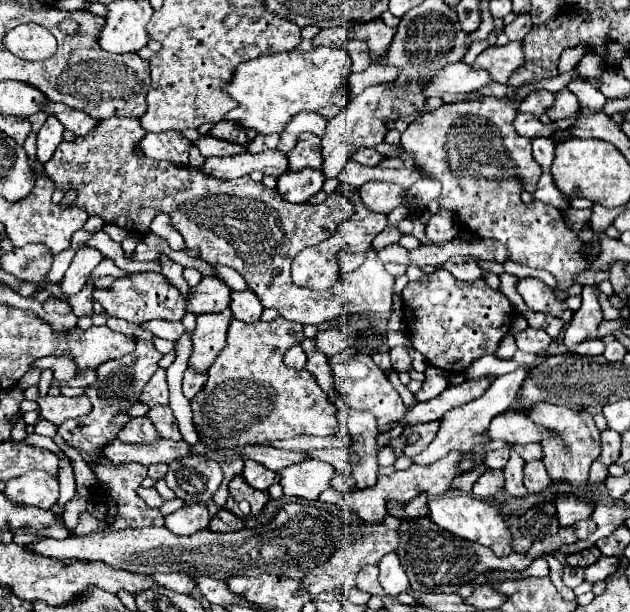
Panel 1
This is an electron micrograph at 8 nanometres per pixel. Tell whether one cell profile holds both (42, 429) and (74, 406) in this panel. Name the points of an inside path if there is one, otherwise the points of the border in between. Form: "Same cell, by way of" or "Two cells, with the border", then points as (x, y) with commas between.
Two cells, with the border (39, 416), (43, 416), (47, 421), (50, 421), (51, 423), (54, 423), (56, 426), (58, 426)

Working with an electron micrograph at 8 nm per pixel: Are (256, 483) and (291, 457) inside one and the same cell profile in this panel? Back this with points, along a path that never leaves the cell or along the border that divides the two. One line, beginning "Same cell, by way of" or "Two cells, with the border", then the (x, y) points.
Two cells, with the border (244, 459), (256, 461), (257, 463), (263, 465), (263, 467), (266, 467), (267, 469), (270, 469), (274, 472), (278, 472)

